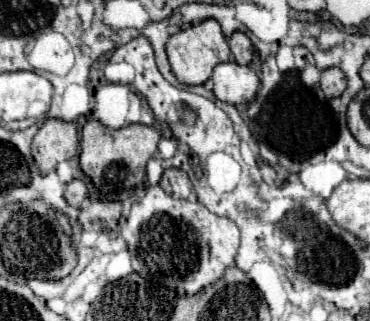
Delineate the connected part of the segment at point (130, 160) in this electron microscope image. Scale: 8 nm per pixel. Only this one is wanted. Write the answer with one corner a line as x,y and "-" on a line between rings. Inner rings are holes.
88,121
82,129
80,167
106,195
122,189
132,189
146,179
146,163
156,153
160,139
162,131
152,125
134,123
120,129
108,129
100,121

